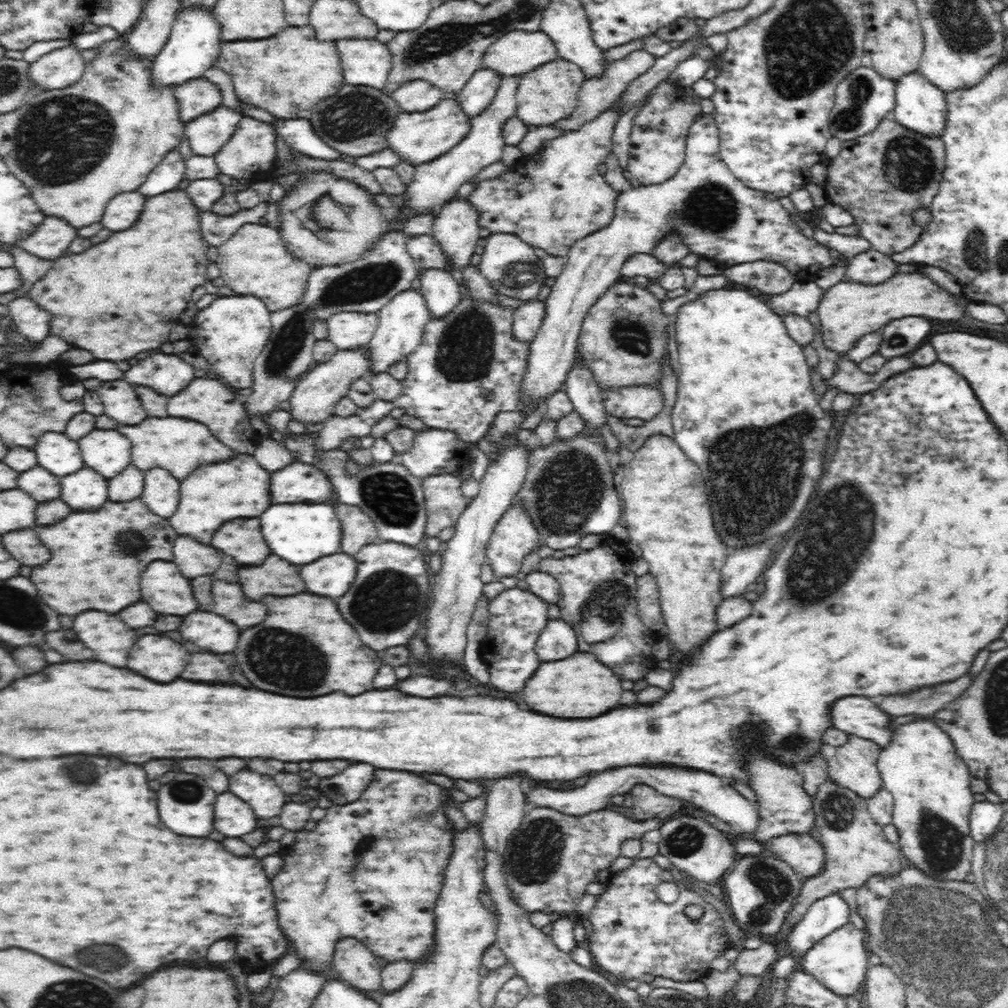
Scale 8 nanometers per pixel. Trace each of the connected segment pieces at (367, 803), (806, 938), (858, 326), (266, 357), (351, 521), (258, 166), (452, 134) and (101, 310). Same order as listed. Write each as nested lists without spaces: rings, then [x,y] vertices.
[[[376,770],[374,782],[364,790],[358,800],[350,801],[350,804],[345,806],[325,804],[326,815],[317,822],[314,830],[296,832],[295,843],[281,852],[283,866],[271,879],[271,885],[275,894],[275,909],[277,922],[280,922],[280,930],[284,936],[290,938],[292,946],[300,952],[300,958],[304,960],[302,962],[304,970],[318,970],[318,972],[330,970],[333,967],[333,954],[336,952],[337,942],[346,938],[361,940],[364,946],[370,949],[371,954],[384,958],[389,963],[403,961],[420,964],[434,954],[436,950],[436,935],[434,934],[437,927],[434,907],[439,890],[442,889],[443,868],[451,853],[451,836],[447,832],[447,821],[450,818],[444,813],[444,800],[448,799],[450,799],[450,794],[447,790],[422,776],[409,772],[394,772],[394,770]]]
[[[838,892],[820,898],[810,905],[802,922],[786,937],[787,952],[801,958],[828,934],[850,924],[848,904]]]
[[[916,270],[912,273],[896,273],[888,280],[878,283],[842,281],[825,289],[822,302],[818,304],[823,343],[828,350],[844,356],[862,336],[884,328],[890,321],[907,316],[924,316],[936,320],[958,320],[964,316],[964,298],[952,296],[942,290],[927,275]]]
[[[388,232],[354,262],[340,266],[314,268],[309,276],[308,288],[306,288],[304,294],[305,300],[298,307],[271,313],[270,337],[253,364],[252,377],[254,377],[254,384],[250,386],[248,391],[239,394],[244,404],[246,416],[259,416],[261,419],[265,419],[276,410],[282,401],[290,398],[300,375],[304,374],[312,364],[313,346],[317,341],[314,334],[314,320],[327,321],[332,315],[340,312],[378,313],[394,298],[396,293],[412,286],[412,280],[418,276],[419,268],[407,251],[406,240],[407,237],[401,232]]]
[[[336,503],[337,516],[342,526],[342,546],[339,552],[354,556],[362,546],[378,542],[377,528],[360,507]]]
[[[242,117],[234,134],[217,153],[214,153],[219,172],[234,178],[236,181],[253,182],[267,177],[274,169],[277,160],[276,135],[277,130],[274,126],[253,117]]]
[[[455,95],[438,103],[432,110],[424,112],[400,112],[391,125],[392,130],[386,134],[388,148],[397,156],[414,167],[431,163],[439,156],[445,155],[451,148],[462,142],[470,132],[471,118],[462,113]]]
[[[176,189],[152,196],[146,203],[145,212],[132,228],[110,234],[108,240],[92,245],[82,253],[71,253],[56,259],[52,268],[35,281],[26,296],[36,307],[49,314],[47,326],[52,334],[88,350],[95,359],[118,362],[131,358],[134,362],[136,354],[169,342],[168,334],[178,323],[176,318],[186,308],[184,304],[191,302],[194,288],[208,281],[206,250],[209,245],[204,241],[199,226],[201,212],[186,190]]]

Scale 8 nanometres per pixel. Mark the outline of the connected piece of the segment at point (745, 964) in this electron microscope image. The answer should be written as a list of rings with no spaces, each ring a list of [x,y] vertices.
[[[762,943],[756,949],[742,949],[733,966],[741,976],[762,976],[778,958],[774,945]]]

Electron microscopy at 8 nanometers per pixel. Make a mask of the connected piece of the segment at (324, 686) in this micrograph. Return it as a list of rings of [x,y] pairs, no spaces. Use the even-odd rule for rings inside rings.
[[[298,594],[298,596],[264,596],[262,602],[268,606],[268,616],[258,628],[250,628],[250,632],[240,632],[238,648],[238,666],[242,674],[260,690],[282,694],[282,696],[302,696],[302,698],[314,698],[322,694],[330,694],[336,690],[342,690],[348,696],[356,696],[362,692],[372,690],[372,680],[382,666],[376,652],[370,652],[358,640],[358,634],[350,624],[342,618],[338,606],[334,600],[322,600],[322,596],[310,596],[310,594]]]

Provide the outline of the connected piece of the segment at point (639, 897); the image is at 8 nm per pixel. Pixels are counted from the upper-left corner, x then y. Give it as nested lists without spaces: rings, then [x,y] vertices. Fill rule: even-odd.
[[[634,858],[634,863],[620,871],[612,874],[607,881],[605,893],[598,897],[596,906],[589,914],[592,923],[592,932],[588,935],[589,952],[593,961],[600,970],[611,979],[625,982],[627,980],[639,979],[644,974],[652,974],[655,977],[664,977],[676,982],[692,982],[701,980],[706,976],[710,963],[716,956],[722,956],[724,951],[731,948],[731,942],[724,928],[724,922],[719,912],[706,902],[695,890],[687,889],[678,883],[670,871],[662,869],[651,858]],[[661,882],[674,882],[679,888],[678,898],[675,902],[664,903],[656,895],[656,886]],[[688,904],[700,904],[704,910],[704,916],[699,922],[692,922],[683,913]]]

